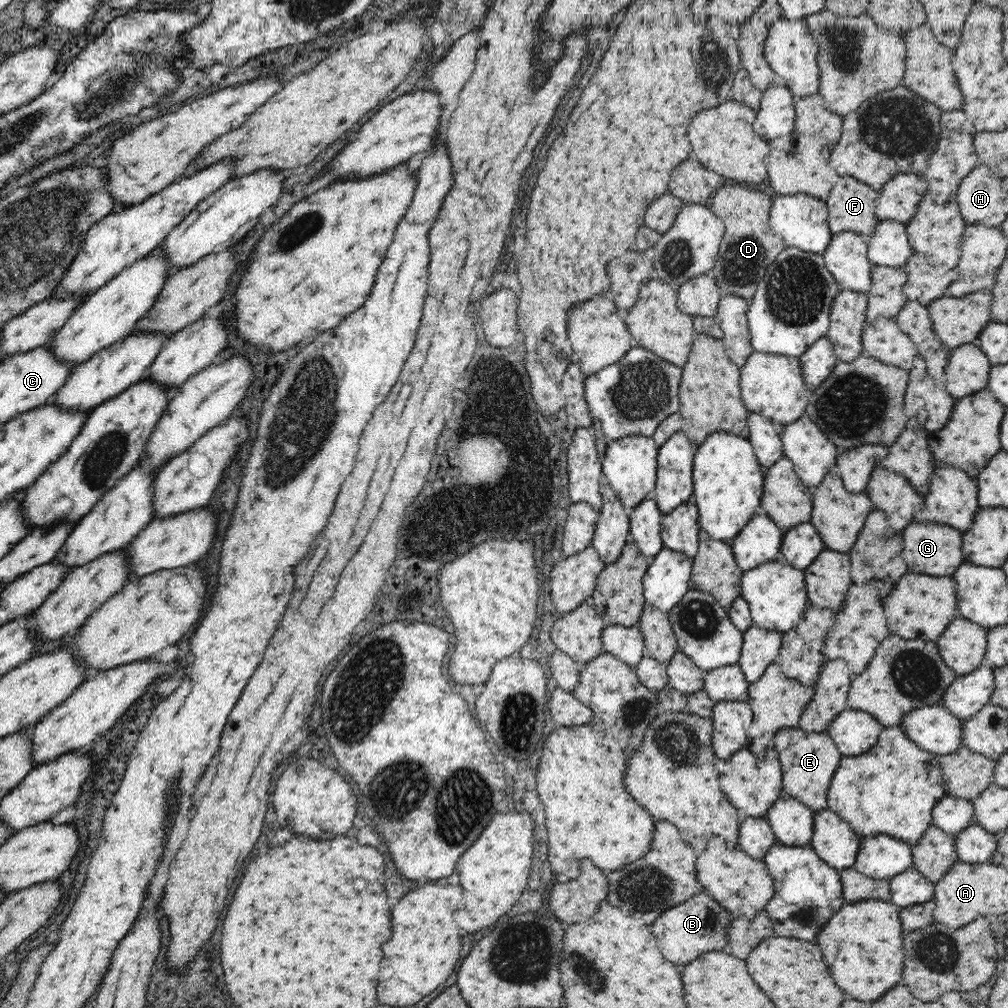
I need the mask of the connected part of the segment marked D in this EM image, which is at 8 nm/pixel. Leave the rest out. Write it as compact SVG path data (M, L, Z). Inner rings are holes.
M724 185L710 198L708 207L725 224L718 258L710 274L720 288L721 297L740 296L746 300L754 298L758 283L764 278L767 268L785 249L783 239L775 235L769 225L772 198L750 186Z

